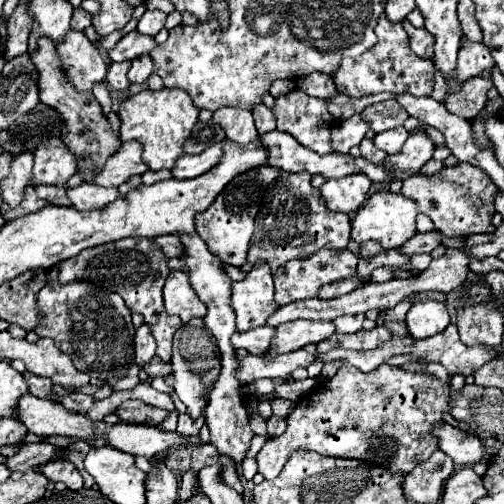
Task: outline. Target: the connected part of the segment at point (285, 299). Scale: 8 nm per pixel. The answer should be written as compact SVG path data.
M319 249L317 253L311 253L309 257L303 257L301 261L287 261L281 269L273 273L275 281L275 301L279 305L287 305L299 299L317 297L319 289L327 283L339 281L343 277L349 277L357 271L357 257L349 249Z

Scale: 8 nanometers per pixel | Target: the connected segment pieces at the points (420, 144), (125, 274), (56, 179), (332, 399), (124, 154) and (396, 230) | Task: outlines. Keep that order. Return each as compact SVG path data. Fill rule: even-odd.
M427 133L409 135L401 153L387 155L387 159L383 163L387 165L389 173L393 173L393 179L405 181L407 177L415 175L431 159L433 149L435 149L435 145Z
M129 237L129 239L109 243L109 245L85 249L77 257L71 257L59 263L59 269L61 269L59 279L61 283L71 283L75 279L91 279L91 281L101 283L107 289L117 291L125 299L131 311L137 311L145 317L145 323L151 327L153 337L157 341L157 355L163 361L171 361L171 343L173 343L175 331L181 327L181 319L167 315L163 307L161 289L169 275L169 267L167 267L167 257L163 255L161 247L153 243L155 241L151 239Z
M53 137L53 141L45 141L45 145L37 145L33 155L35 165L33 179L29 183L33 187L35 185L67 187L69 177L77 173L77 159L59 137Z
M343 365L335 377L301 397L303 401L285 419L285 433L265 443L257 455L259 473L265 479L273 479L293 451L309 449L319 455L359 459L407 475L437 451L431 427L449 411L447 397L449 387L433 375L409 373L391 365L381 365L373 373L361 373L353 365Z
M129 141L123 143L121 149L109 157L105 169L99 175L93 175L93 163L89 161L81 161L79 163L79 171L85 175L87 183L97 183L103 187L119 187L123 183L127 183L131 177L135 175L143 175L149 167L143 163L141 159L141 145L137 145L137 141Z
M377 191L353 215L353 219L351 219L351 239L355 243L359 243L359 245L363 245L367 241L377 241L383 249L397 249L397 247L401 247L407 239L411 239L417 233L415 217L417 217L415 201L407 199L401 193Z

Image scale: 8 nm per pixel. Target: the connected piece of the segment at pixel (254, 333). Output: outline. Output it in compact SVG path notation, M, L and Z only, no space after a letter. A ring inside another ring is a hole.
M263 325L261 329L249 329L249 333L233 333L233 349L247 349L251 355L261 355L269 349L269 341L275 329Z

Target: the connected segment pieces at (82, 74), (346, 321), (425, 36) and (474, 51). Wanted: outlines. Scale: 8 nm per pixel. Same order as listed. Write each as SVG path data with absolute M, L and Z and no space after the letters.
M71 29L65 41L57 43L57 53L77 91L91 91L95 83L105 79L107 65L97 47L81 31Z
M341 315L333 323L337 333L357 333L363 329L363 321L365 321L365 315Z
M407 19L403 21L403 27L405 27L407 35L409 35L409 47L411 47L411 51L415 55L419 55L419 57L429 59L429 53L433 53L431 51L433 37L429 37L429 31L427 29L415 29Z
M465 41L465 47L459 51L457 59L457 73L453 73L455 83L465 83L469 77L479 75L483 69L493 67L493 57L487 45Z

